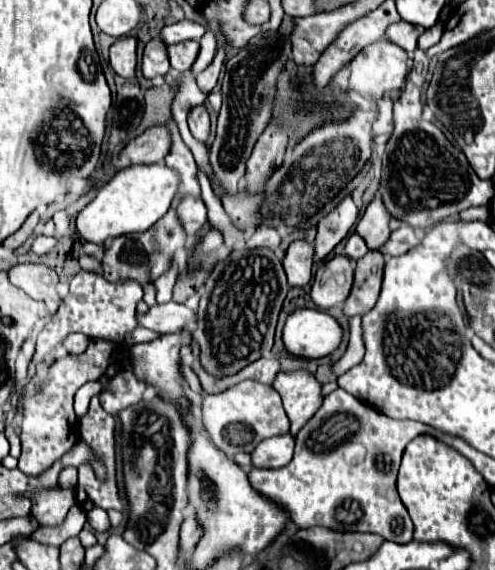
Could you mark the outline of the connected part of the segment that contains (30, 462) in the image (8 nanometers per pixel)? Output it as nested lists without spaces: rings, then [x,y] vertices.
[[[92,338],[86,352],[68,354],[60,360],[54,360],[54,364],[48,368],[46,382],[38,388],[36,394],[32,394],[30,398],[28,398],[28,394],[24,394],[22,426],[20,426],[22,454],[18,458],[18,468],[26,476],[40,476],[80,440],[78,422],[76,422],[76,414],[72,408],[74,394],[82,384],[86,384],[90,380],[98,380],[106,372],[106,368],[110,366],[110,362],[114,358],[114,352],[116,352],[116,348],[110,340]]]

